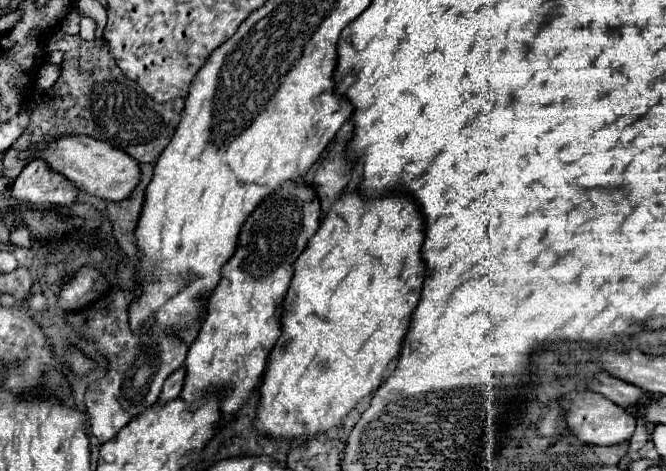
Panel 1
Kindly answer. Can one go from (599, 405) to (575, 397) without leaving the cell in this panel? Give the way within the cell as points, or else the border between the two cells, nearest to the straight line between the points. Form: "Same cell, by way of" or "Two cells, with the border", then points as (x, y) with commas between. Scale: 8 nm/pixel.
Same cell, by way of (587, 402)

